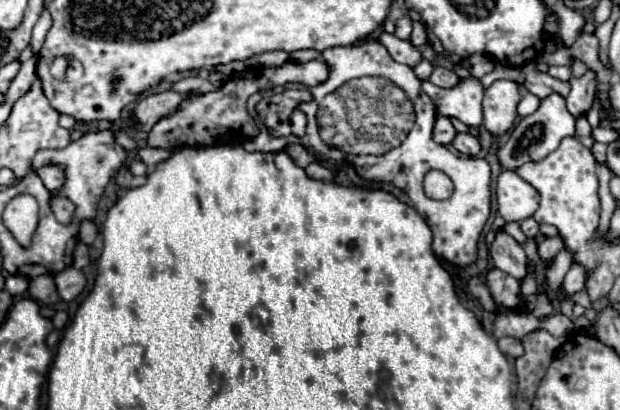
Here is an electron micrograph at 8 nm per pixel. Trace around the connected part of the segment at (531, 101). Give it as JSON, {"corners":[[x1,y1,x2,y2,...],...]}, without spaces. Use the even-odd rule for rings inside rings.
{"corners":[[525,93,525,95,521,97,519,105,517,105,517,113,519,113,521,117,527,117,527,115,535,113,537,107,539,107,539,97,535,97,535,95,531,95,531,93]]}

